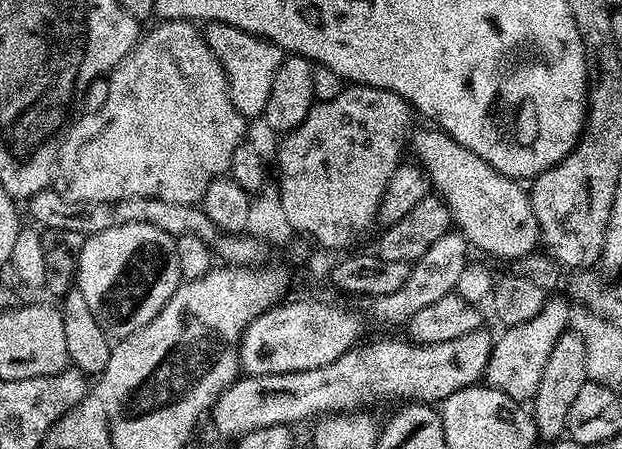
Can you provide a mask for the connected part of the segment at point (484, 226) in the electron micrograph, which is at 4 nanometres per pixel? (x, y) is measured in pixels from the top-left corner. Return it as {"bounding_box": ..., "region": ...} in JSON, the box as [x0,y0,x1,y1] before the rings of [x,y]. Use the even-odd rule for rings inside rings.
{"bounding_box":[415,129,537,259],"region":[[[438,129],[423,131],[415,139],[415,155],[423,162],[422,170],[426,178],[435,186],[434,194],[438,196],[442,204],[447,207],[450,222],[454,224],[457,231],[467,240],[472,248],[480,247],[483,251],[489,251],[493,255],[515,259],[521,255],[530,253],[537,245],[537,228],[532,218],[531,205],[528,192],[516,180],[508,179],[497,169],[493,169],[477,153],[465,149],[457,141],[449,138],[445,132]]]}

